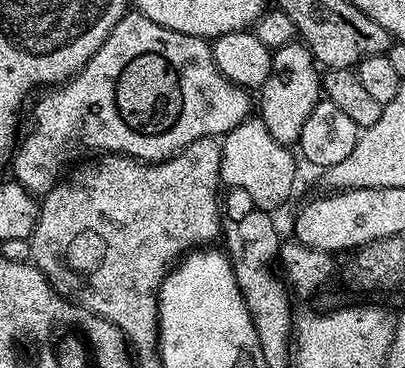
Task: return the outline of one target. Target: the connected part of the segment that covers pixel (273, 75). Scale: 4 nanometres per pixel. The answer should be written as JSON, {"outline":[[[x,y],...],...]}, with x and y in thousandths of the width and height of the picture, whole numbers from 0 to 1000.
{"outline":[[[719,111],[674,141],[672,190],[637,247],[637,264],[637,315],[642,329],[657,334],[667,367],[677,367],[677,378],[699,394],[728,397],[746,367],[746,345],[756,345],[775,291],[795,272],[795,198],[780,158],[748,111]]]}

